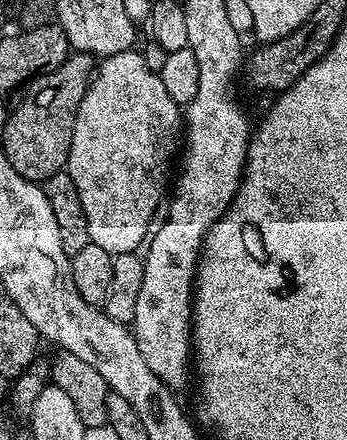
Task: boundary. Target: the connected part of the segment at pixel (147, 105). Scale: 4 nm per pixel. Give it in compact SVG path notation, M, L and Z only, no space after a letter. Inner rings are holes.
M135 49L100 58L81 101L81 109L77 109L73 145L65 168L67 175L73 177L73 185L77 185L77 197L81 197L81 209L85 209L85 221L89 221L89 237L93 243L101 245L101 249L113 257L130 255L144 246L156 222L155 210L159 202L160 207L164 202L169 187L167 170L171 167L171 158L174 155L176 158L180 143L181 107L169 97L160 72L149 69L142 54Z

